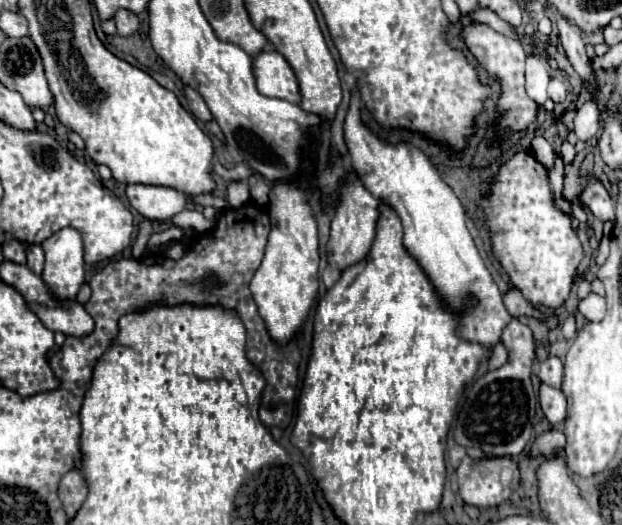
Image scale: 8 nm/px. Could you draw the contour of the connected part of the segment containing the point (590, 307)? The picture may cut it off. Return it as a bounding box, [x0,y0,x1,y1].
[578,294,606,322]

